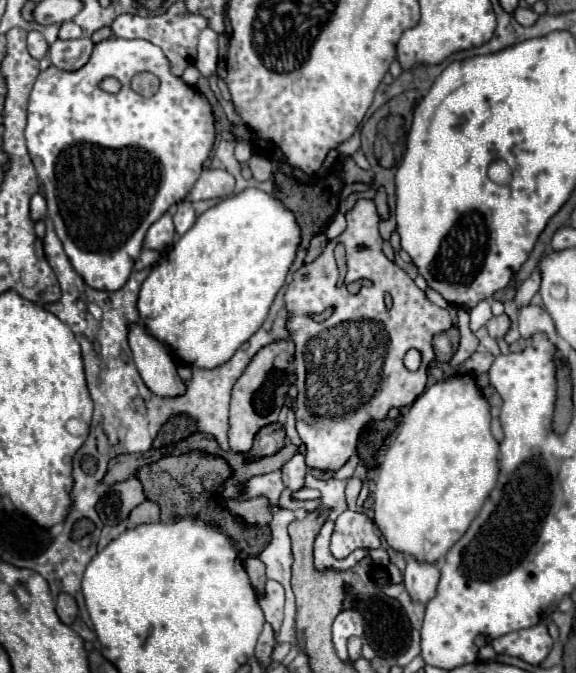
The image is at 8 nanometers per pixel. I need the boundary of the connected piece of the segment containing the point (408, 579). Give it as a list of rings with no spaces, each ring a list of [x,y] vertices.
[[[406,556],[406,570],[404,570],[404,586],[412,600],[426,604],[432,594],[436,594],[436,582],[440,580],[438,564],[420,562],[414,556]]]

